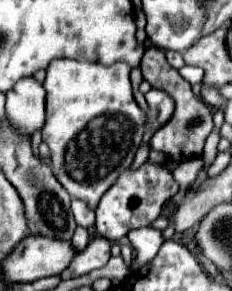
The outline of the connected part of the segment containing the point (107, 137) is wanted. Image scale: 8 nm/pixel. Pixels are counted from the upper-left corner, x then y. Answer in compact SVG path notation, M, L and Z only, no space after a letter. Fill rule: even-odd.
M55 59L47 67L47 79L43 83L47 91L43 141L49 145L51 151L51 169L55 179L65 187L65 191L71 197L85 201L89 209L95 209L107 187L111 187L111 183L115 183L115 179L127 167L131 167L145 133L143 111L139 109L131 93L129 69L131 67L127 63L115 63L111 67L103 67L99 63L85 63L73 59Z

